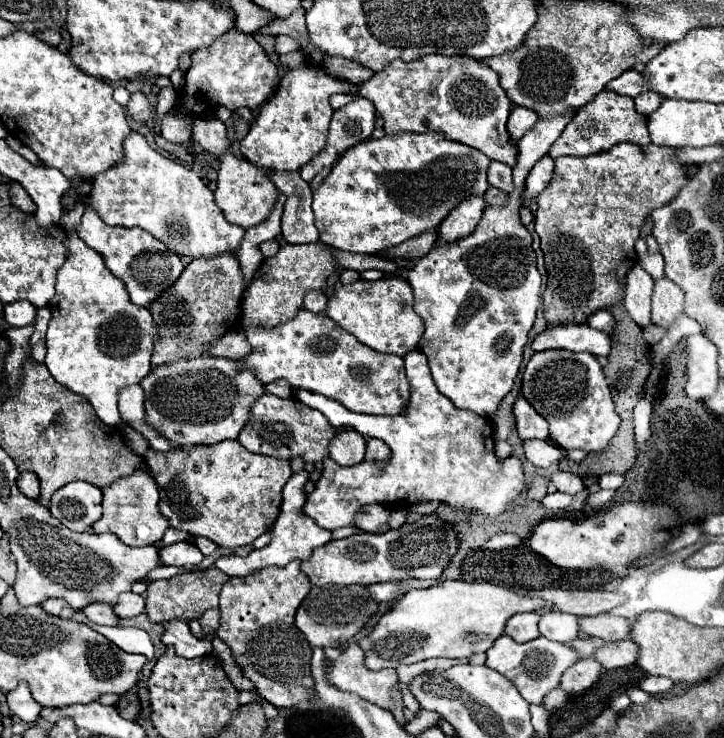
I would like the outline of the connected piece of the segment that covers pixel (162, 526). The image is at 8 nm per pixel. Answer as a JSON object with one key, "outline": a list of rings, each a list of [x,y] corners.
{"outline":[[[135,471],[103,489],[103,517],[93,523],[95,533],[115,533],[131,547],[145,547],[161,541],[169,523],[159,515],[159,491],[149,471]]]}

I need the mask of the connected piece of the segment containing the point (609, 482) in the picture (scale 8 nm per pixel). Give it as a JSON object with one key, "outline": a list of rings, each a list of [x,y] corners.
{"outline":[[[605,473],[599,477],[599,487],[601,489],[619,489],[623,485],[623,475],[619,473]]]}

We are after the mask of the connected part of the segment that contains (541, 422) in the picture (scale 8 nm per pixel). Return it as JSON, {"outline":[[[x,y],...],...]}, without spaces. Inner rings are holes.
{"outline":[[[519,395],[515,407],[513,407],[513,413],[515,413],[517,435],[521,441],[527,441],[527,439],[549,439],[549,425],[547,421]]]}

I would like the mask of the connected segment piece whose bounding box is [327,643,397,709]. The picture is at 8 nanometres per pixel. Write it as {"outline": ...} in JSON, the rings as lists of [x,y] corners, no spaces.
{"outline":[[[351,643],[343,649],[343,655],[333,661],[327,675],[329,681],[341,691],[355,693],[365,697],[371,703],[377,703],[383,709],[391,709],[391,687],[397,683],[395,669],[369,671],[363,665],[365,653],[357,643]]]}

